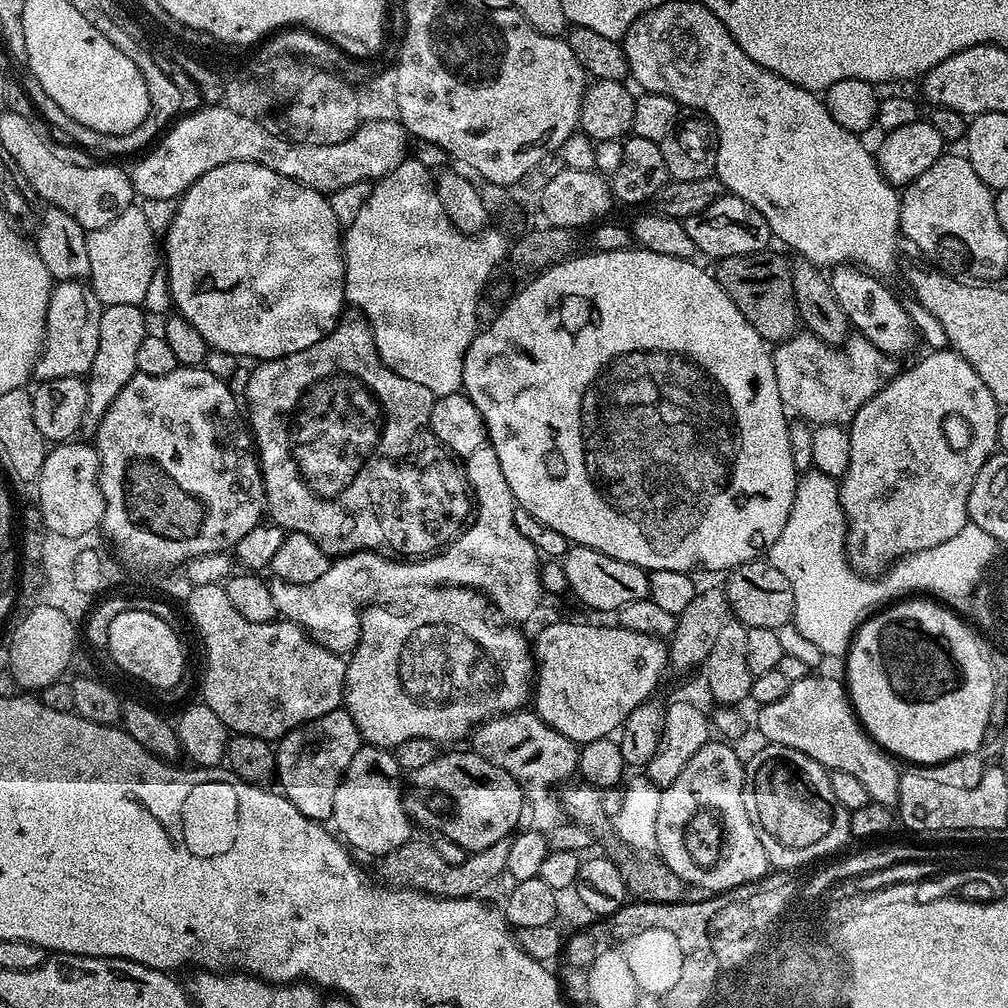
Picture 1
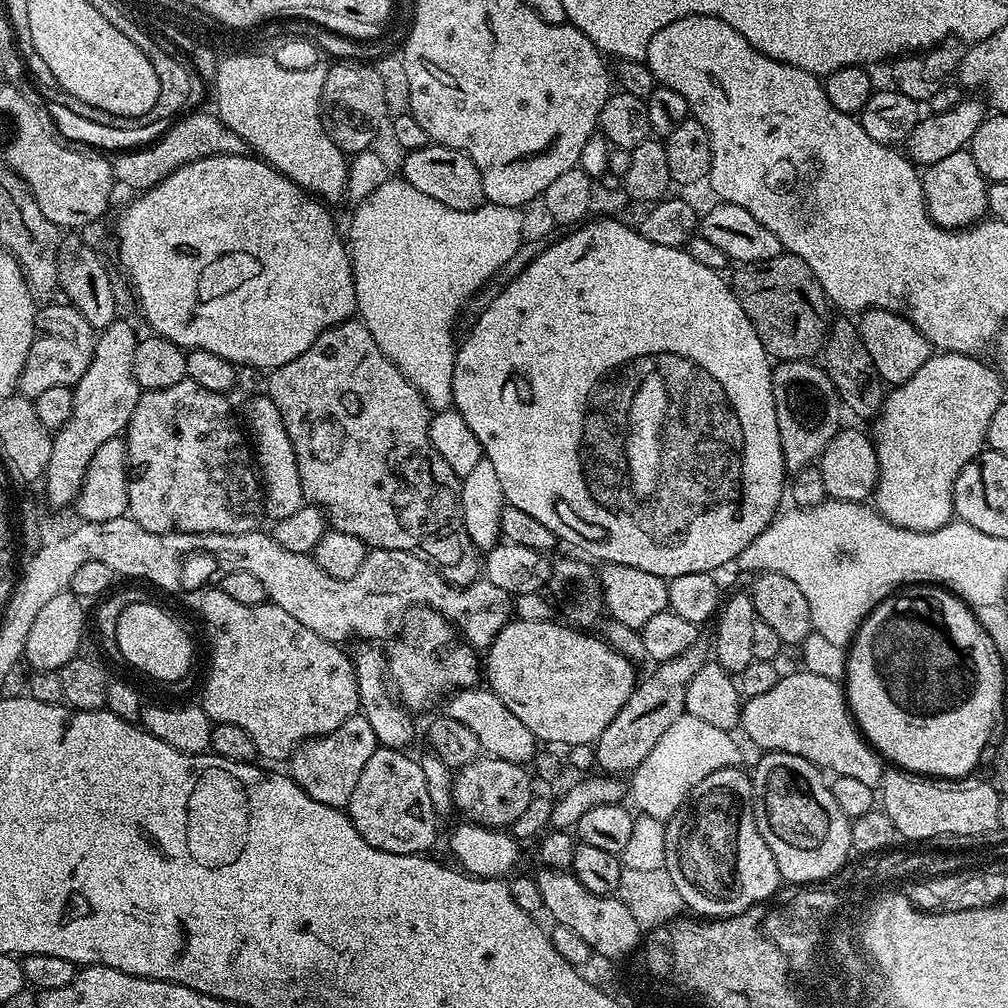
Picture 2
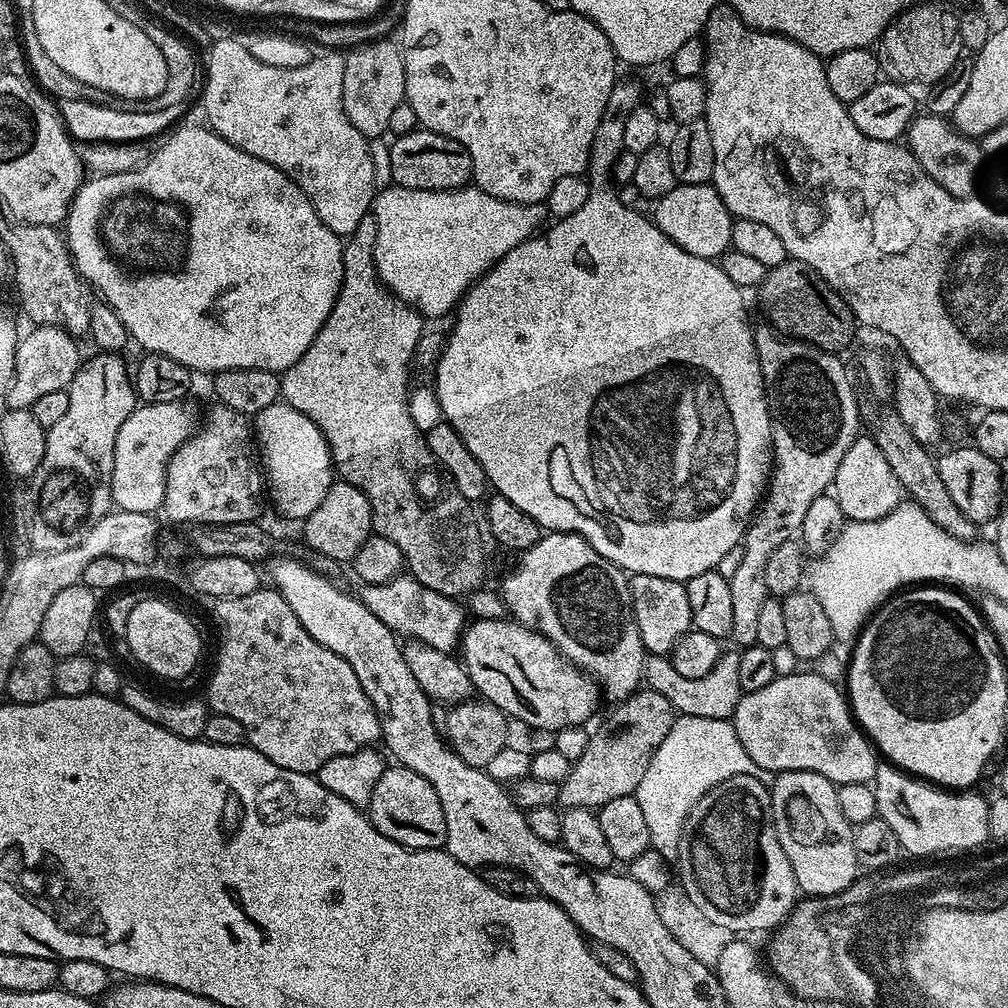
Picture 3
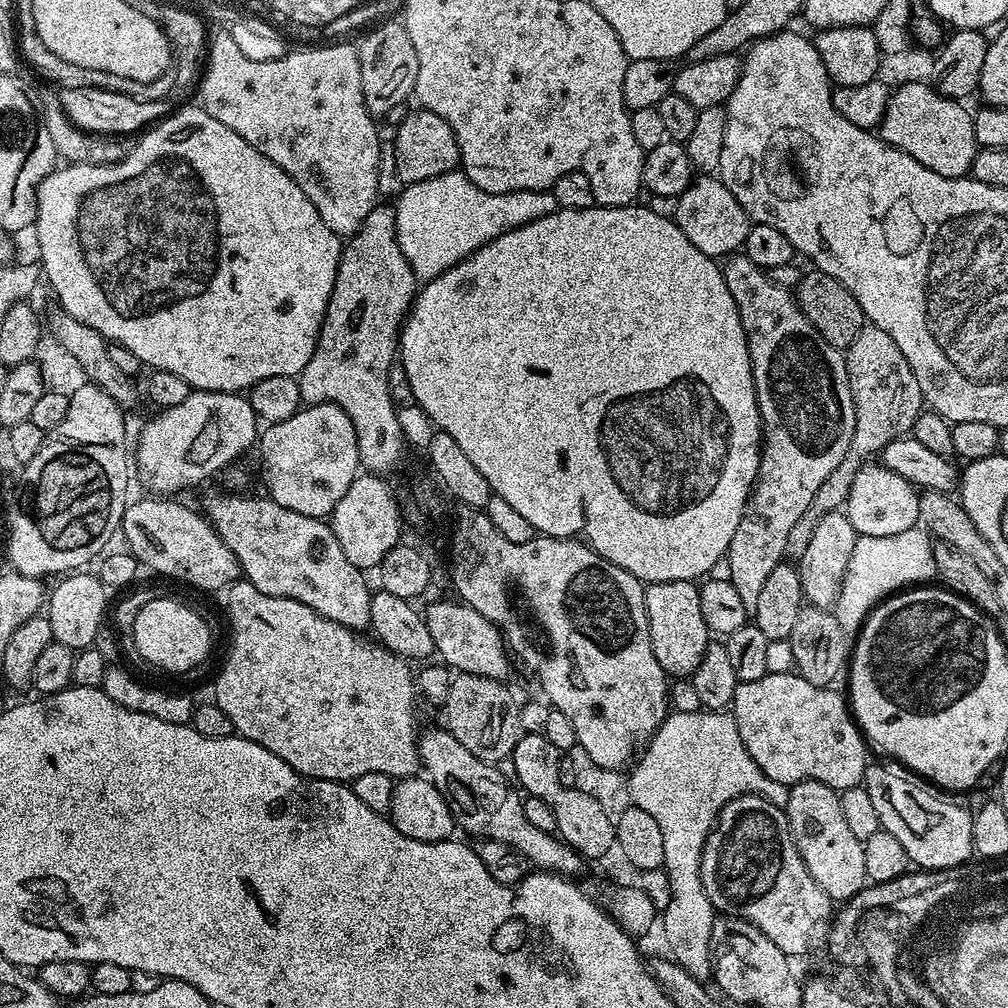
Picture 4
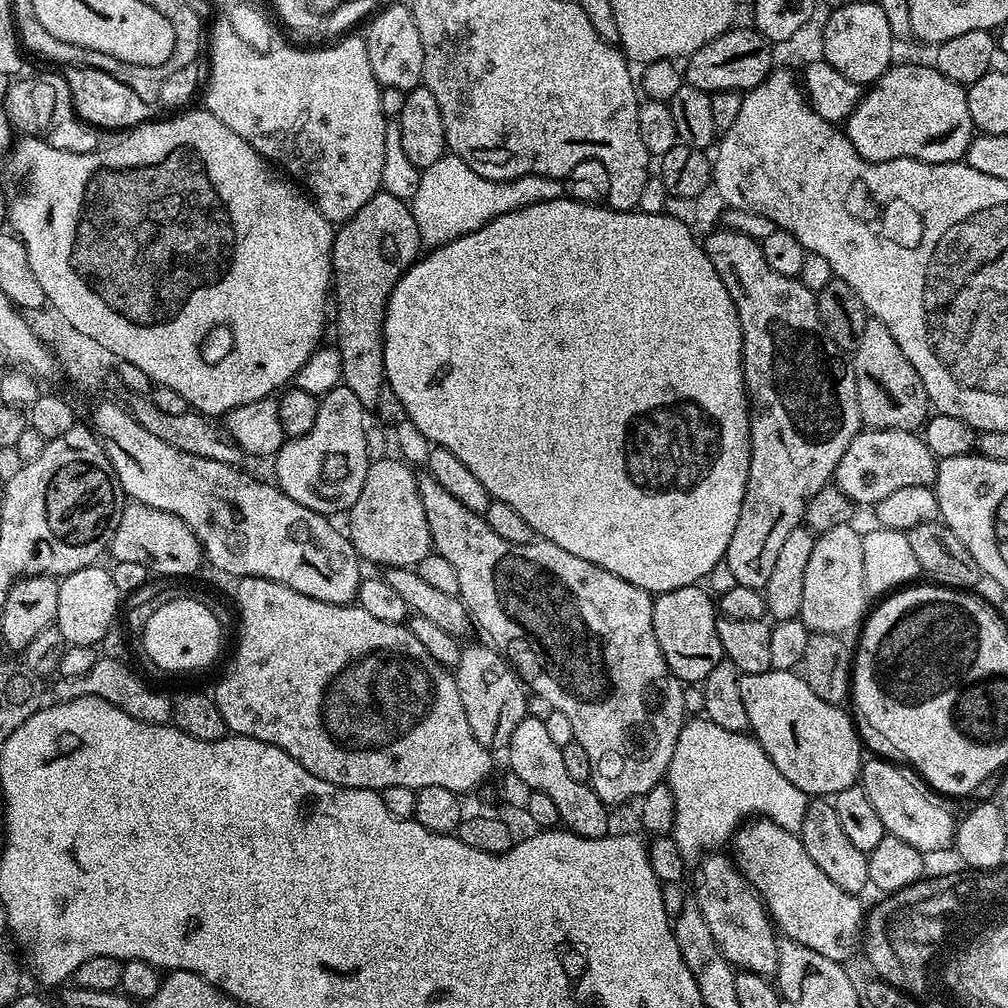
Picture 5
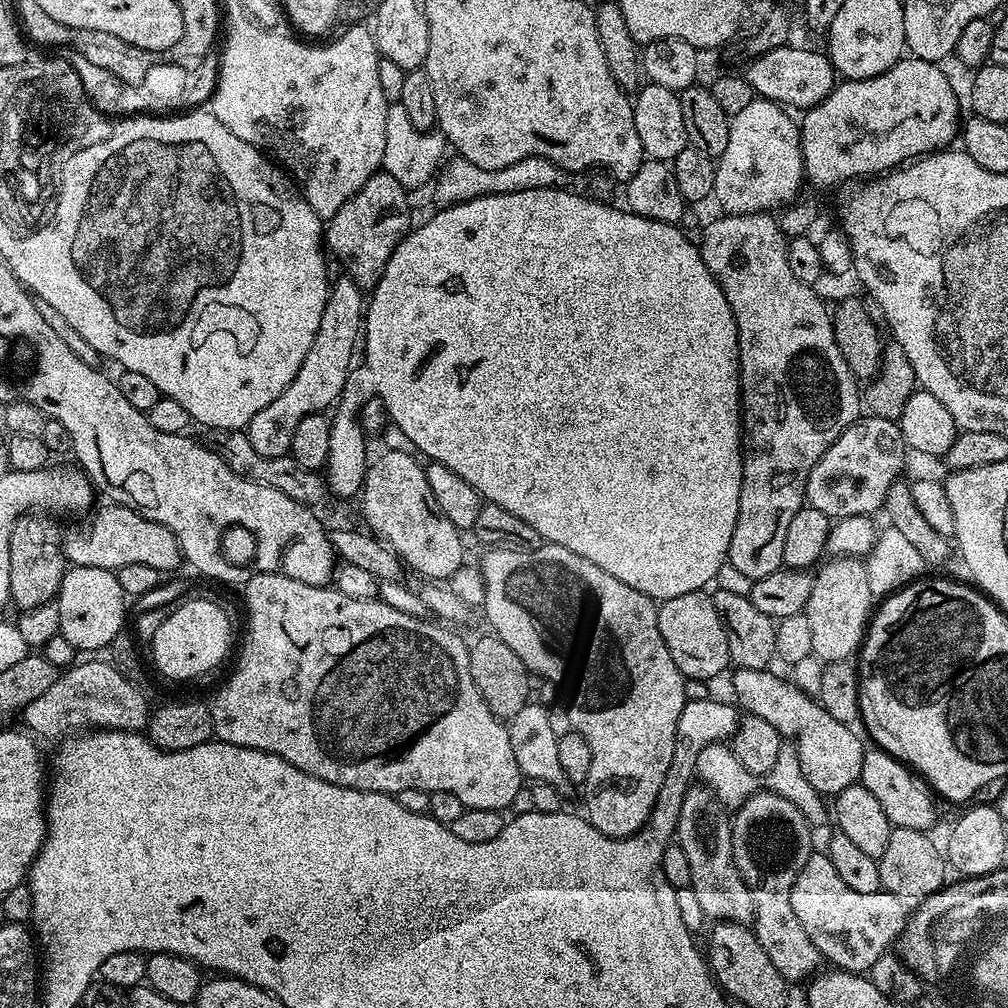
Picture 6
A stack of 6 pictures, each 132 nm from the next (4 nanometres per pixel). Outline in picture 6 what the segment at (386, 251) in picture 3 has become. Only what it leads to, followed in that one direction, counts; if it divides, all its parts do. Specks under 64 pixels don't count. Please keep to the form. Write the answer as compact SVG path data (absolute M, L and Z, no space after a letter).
M527 156L510 166L502 166L498 170L482 170L482 166L474 166L474 162L463 158L449 159L443 165L438 179L435 181L436 196L441 205L461 204L479 196L490 194L510 194L518 190L546 190L547 188L568 188L570 173L545 156Z

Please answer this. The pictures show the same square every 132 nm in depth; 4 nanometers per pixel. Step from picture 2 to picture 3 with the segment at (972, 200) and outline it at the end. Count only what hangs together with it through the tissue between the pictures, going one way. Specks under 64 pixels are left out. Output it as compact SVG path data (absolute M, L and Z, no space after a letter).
M917 115L906 133L906 146L914 158L950 195L957 198L968 198L976 188L976 175L980 172L982 148L971 136L964 136L945 117Z

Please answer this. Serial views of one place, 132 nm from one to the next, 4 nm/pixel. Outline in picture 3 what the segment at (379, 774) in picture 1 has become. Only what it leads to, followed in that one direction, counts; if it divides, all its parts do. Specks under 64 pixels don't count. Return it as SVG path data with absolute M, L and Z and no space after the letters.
M399 766L385 767L374 795L370 798L366 815L378 834L386 834L394 842L407 848L444 848L446 842L446 814L442 814L442 802L434 794L434 786L414 774L414 770Z

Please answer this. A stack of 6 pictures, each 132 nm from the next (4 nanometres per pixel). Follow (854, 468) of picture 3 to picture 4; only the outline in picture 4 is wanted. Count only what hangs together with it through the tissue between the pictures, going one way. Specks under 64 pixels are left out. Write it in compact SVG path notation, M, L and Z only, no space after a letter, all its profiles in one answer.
M865 462L851 483L850 494L846 505L846 514L850 518L850 526L854 526L857 537L873 536L882 538L890 534L902 534L902 530L910 530L920 524L920 492L902 478L902 474L894 474L882 462Z

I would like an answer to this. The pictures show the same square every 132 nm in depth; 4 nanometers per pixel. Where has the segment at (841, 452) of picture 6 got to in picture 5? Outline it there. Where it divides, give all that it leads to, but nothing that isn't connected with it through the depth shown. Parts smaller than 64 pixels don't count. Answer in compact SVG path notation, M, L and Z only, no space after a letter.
M868 428L857 432L838 462L834 484L856 506L874 506L906 486L932 486L936 482L938 458L926 446L923 435L906 429Z

